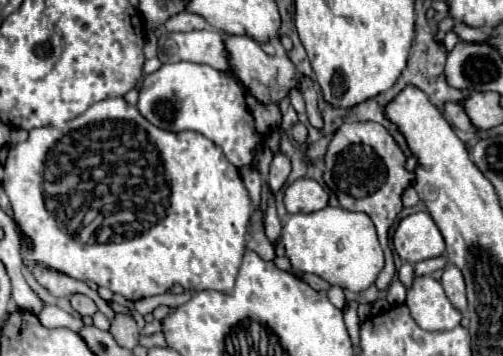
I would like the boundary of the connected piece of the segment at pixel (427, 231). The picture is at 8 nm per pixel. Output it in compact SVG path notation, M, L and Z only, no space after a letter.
M414 213L400 221L394 233L394 249L402 261L418 263L444 255L444 239L428 213Z

